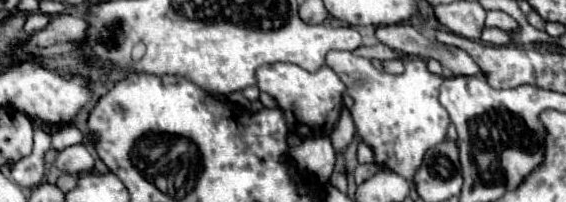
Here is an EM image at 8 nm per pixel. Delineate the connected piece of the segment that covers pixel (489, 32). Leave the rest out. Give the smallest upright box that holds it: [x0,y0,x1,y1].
[482,29,512,45]

